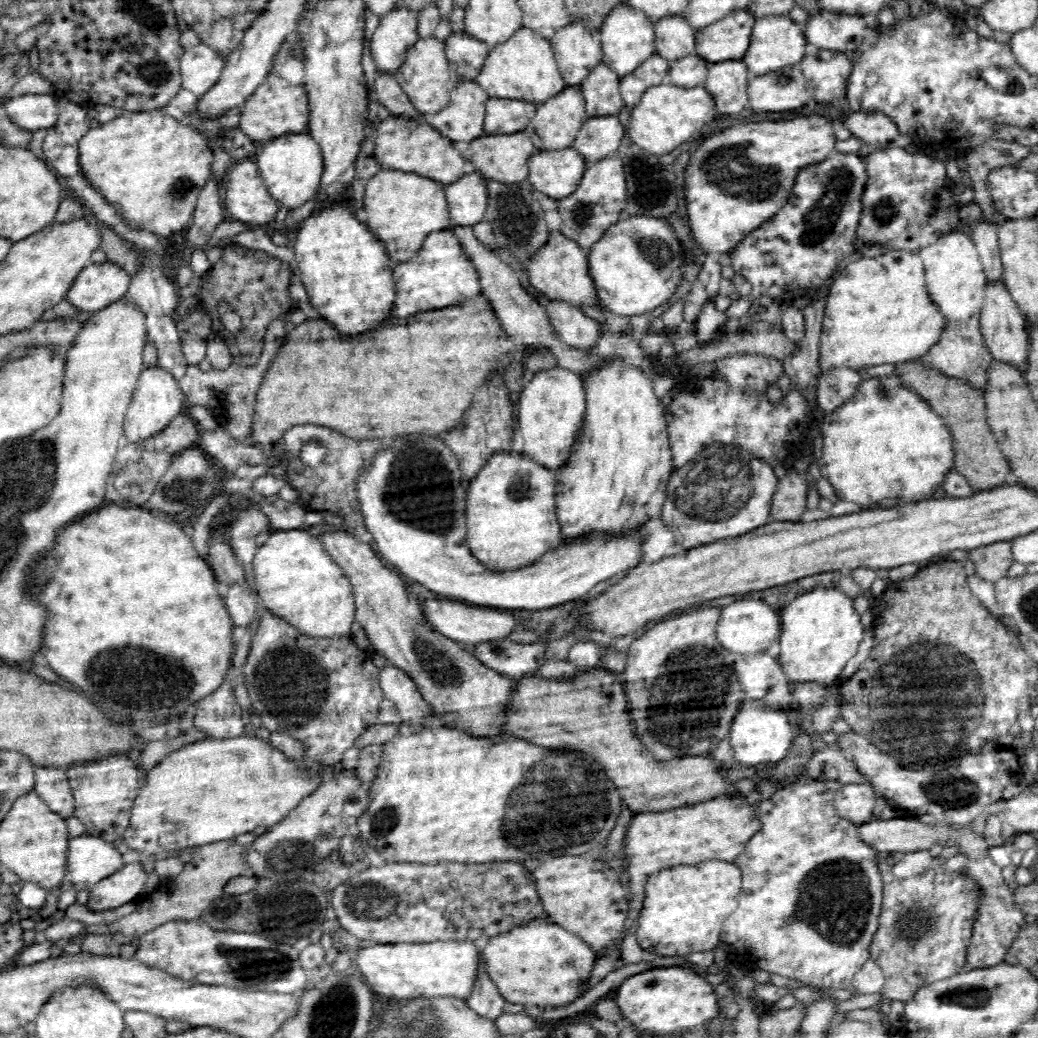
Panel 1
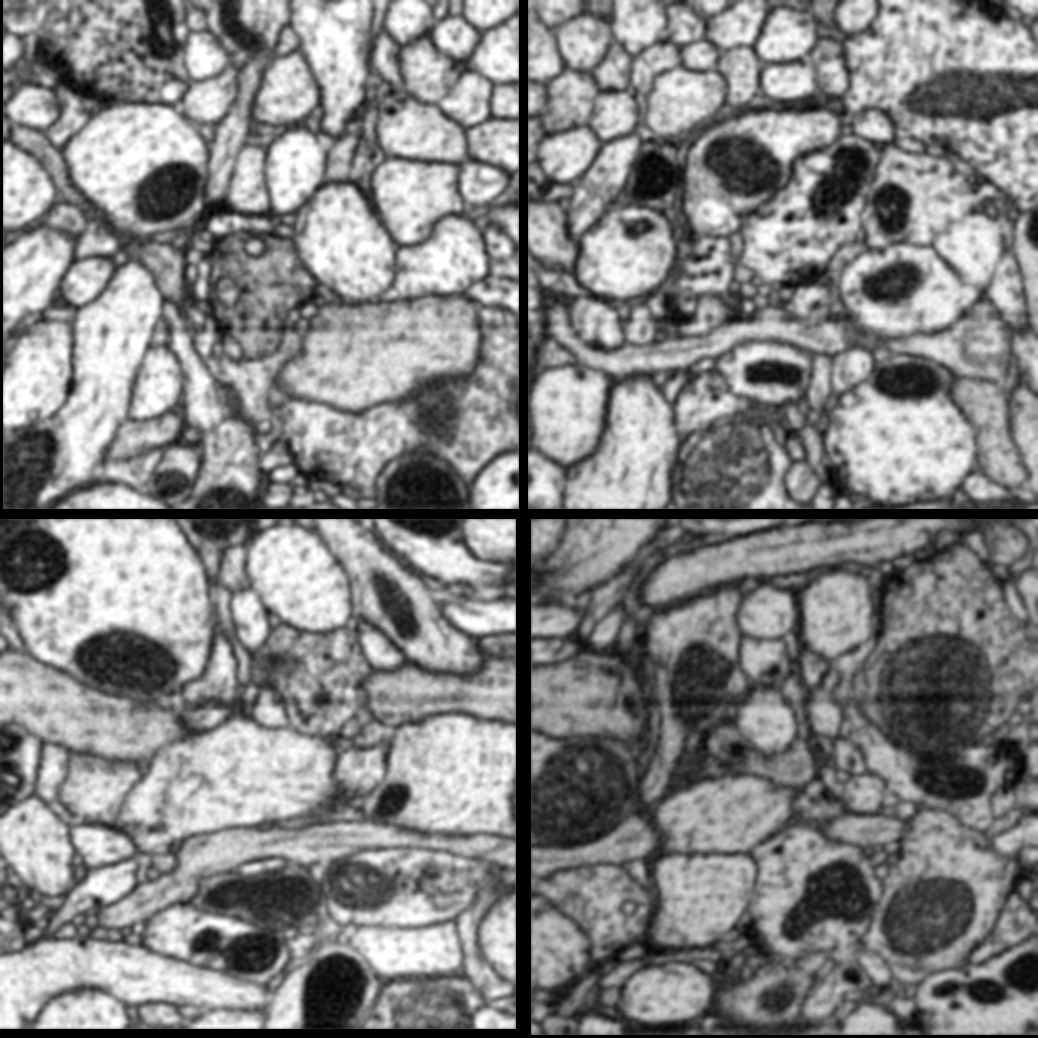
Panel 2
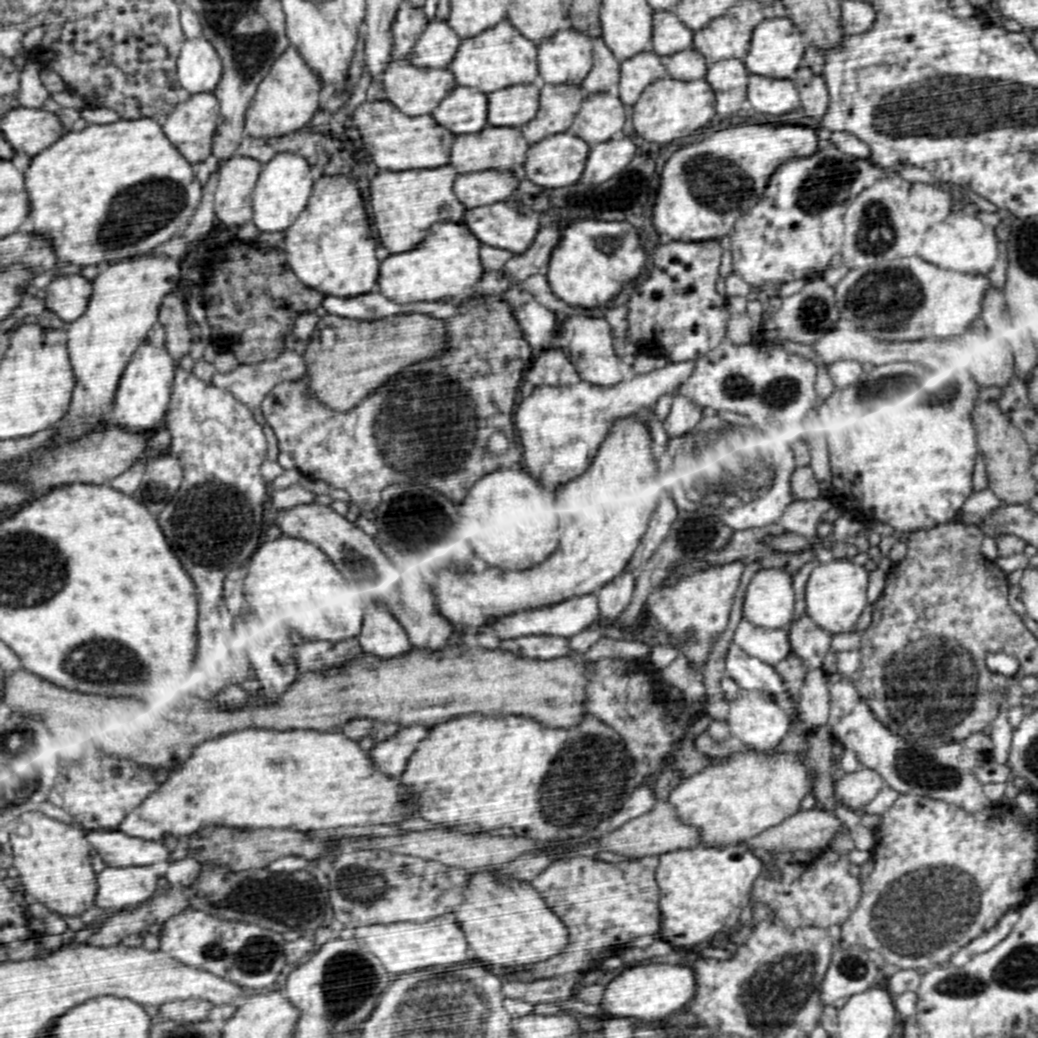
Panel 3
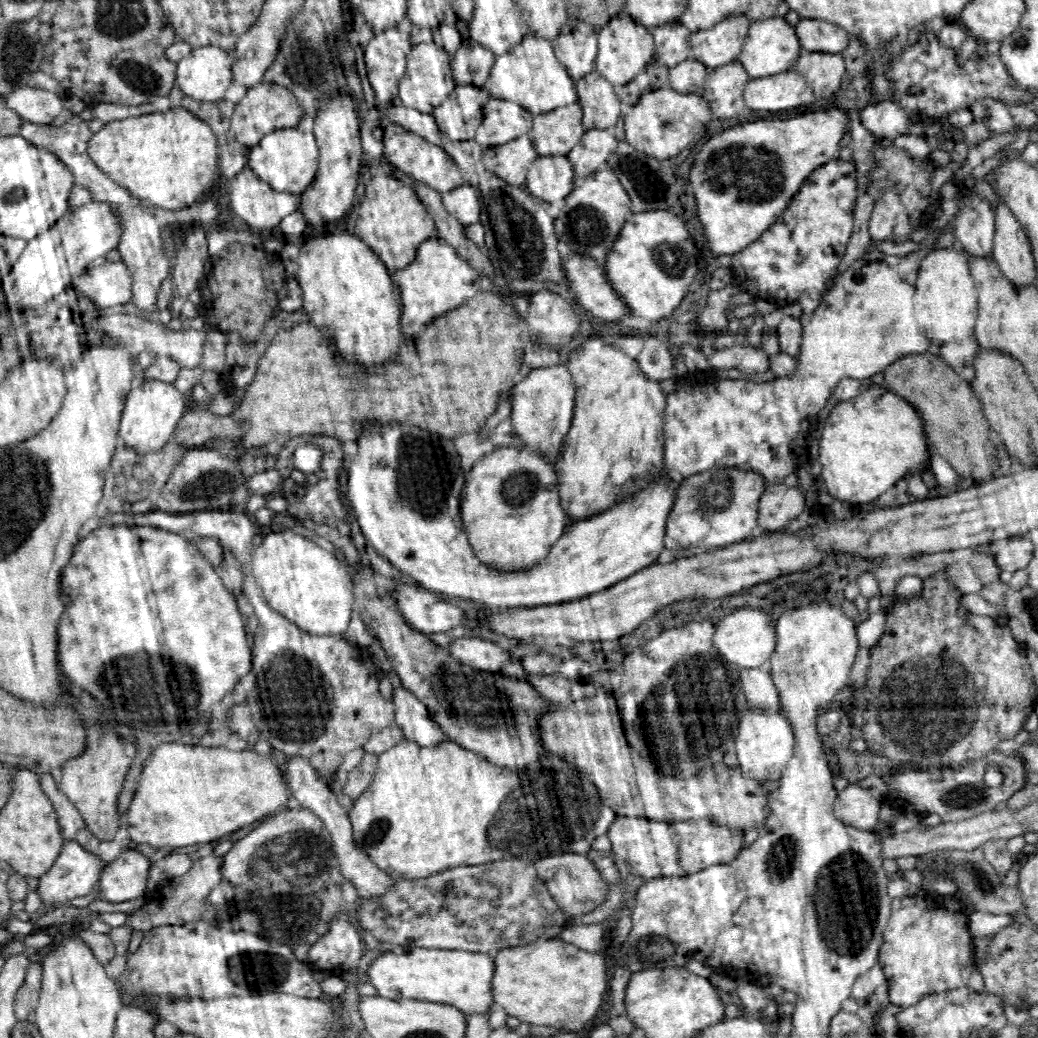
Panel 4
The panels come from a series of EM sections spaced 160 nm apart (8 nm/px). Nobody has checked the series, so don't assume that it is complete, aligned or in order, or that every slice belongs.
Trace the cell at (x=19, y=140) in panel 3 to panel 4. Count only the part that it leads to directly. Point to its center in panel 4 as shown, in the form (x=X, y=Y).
(x=38, y=107)

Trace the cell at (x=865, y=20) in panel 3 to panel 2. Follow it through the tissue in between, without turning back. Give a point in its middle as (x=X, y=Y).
(x=856, y=12)

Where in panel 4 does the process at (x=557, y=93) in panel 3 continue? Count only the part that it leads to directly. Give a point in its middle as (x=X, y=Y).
(x=555, y=133)

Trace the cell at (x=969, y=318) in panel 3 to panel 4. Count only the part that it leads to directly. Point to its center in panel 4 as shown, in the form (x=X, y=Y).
(x=866, y=320)

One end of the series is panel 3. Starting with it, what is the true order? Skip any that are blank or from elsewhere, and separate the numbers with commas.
3, 2, 1, 4

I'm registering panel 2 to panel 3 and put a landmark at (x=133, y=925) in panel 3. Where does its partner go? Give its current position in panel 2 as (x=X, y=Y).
(x=122, y=919)

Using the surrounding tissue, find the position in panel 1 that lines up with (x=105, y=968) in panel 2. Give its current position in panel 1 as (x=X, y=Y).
(x=109, y=977)

